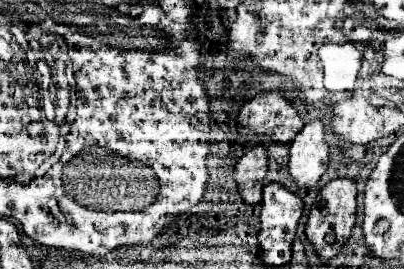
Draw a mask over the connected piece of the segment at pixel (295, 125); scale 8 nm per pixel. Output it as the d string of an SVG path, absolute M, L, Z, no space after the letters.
M271 90L271 92L263 92L243 104L239 118L237 118L237 126L239 126L241 134L269 134L271 140L275 140L275 142L291 142L295 138L295 134L303 128L303 120L299 116L299 112L295 110L293 102L283 96L283 90Z

